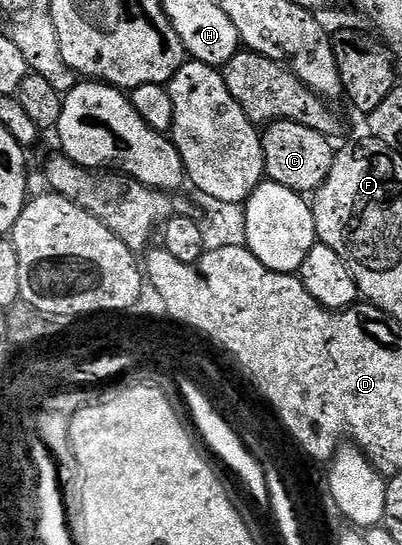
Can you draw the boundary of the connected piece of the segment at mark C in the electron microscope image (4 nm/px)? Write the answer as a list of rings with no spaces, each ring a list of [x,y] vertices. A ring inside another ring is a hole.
[[[276,119],[274,123],[266,124],[262,141],[266,178],[270,182],[300,193],[314,193],[330,179],[337,151],[331,148],[332,140],[320,131],[309,129],[297,121]]]

